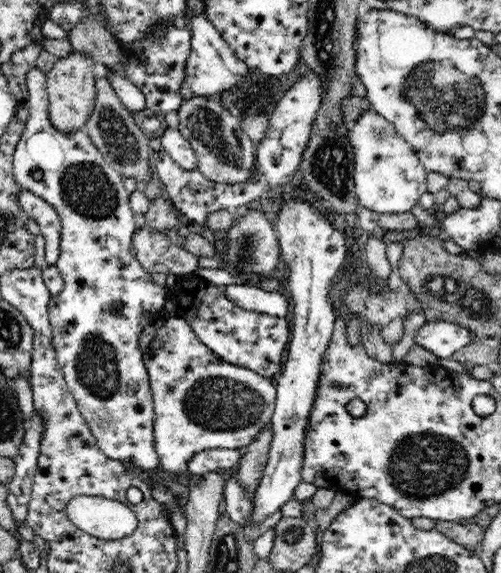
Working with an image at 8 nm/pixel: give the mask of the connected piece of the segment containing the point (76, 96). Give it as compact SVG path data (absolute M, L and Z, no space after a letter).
M74 51L66 58L56 61L54 68L47 73L48 117L50 117L50 124L58 131L78 132L79 129L84 128L90 118L96 96L96 74L94 74L96 65L97 63L87 54Z

